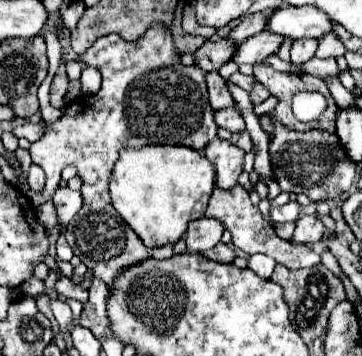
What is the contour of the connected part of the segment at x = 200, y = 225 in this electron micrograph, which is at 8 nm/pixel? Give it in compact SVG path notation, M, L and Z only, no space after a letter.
M198 218L194 222L188 224L186 230L186 246L188 252L206 252L210 248L214 248L224 232L224 224L220 220L214 218Z

